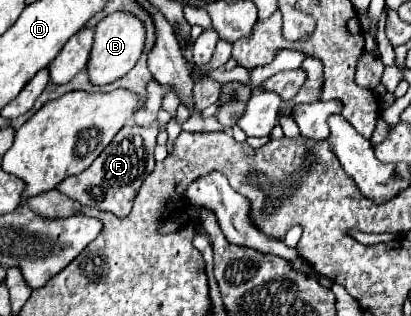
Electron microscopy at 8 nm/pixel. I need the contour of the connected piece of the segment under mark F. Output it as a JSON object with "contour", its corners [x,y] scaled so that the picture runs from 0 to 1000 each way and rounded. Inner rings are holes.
{"contour":[[[304,392],[285,430],[270,443],[270,456],[231,500],[231,513],[202,538],[192,557],[158,563],[139,601],[158,608],[178,633],[192,633],[202,652],[226,652],[236,665],[275,671],[280,684],[309,684],[319,671],[319,646],[353,576],[353,557],[372,544],[377,500],[372,468],[382,443],[382,399],[343,405],[333,392]]]}

